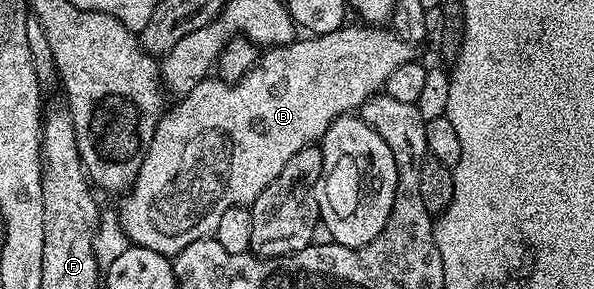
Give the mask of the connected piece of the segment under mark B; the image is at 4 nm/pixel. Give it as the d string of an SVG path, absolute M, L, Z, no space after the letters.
M357 23L358 25L350 24L343 24L341 29L331 33L322 31L317 35L306 35L303 41L295 39L289 45L267 48L259 56L258 63L253 65L250 71L245 73L238 81L231 83L221 79L207 79L196 83L196 87L192 87L192 91L185 93L179 100L182 102L171 113L169 110L159 121L152 143L144 155L144 163L140 163L140 171L136 175L134 184L121 198L121 201L123 201L122 205L120 204L120 220L127 240L140 247L148 247L157 253L177 255L184 247L188 247L188 243L196 243L196 239L213 237L216 227L220 224L220 218L224 215L224 211L228 211L228 207L236 207L237 205L249 207L253 205L255 199L260 195L260 191L264 191L264 187L268 187L268 183L272 183L272 179L276 179L276 175L280 175L280 171L284 171L288 159L292 159L292 155L296 155L296 151L300 151L306 145L321 142L322 137L328 131L328 127L337 117L345 117L361 110L362 104L369 101L385 86L388 75L392 75L392 71L396 71L396 67L415 60L415 46L410 45L404 39L400 39L389 28L367 27L362 23Z

